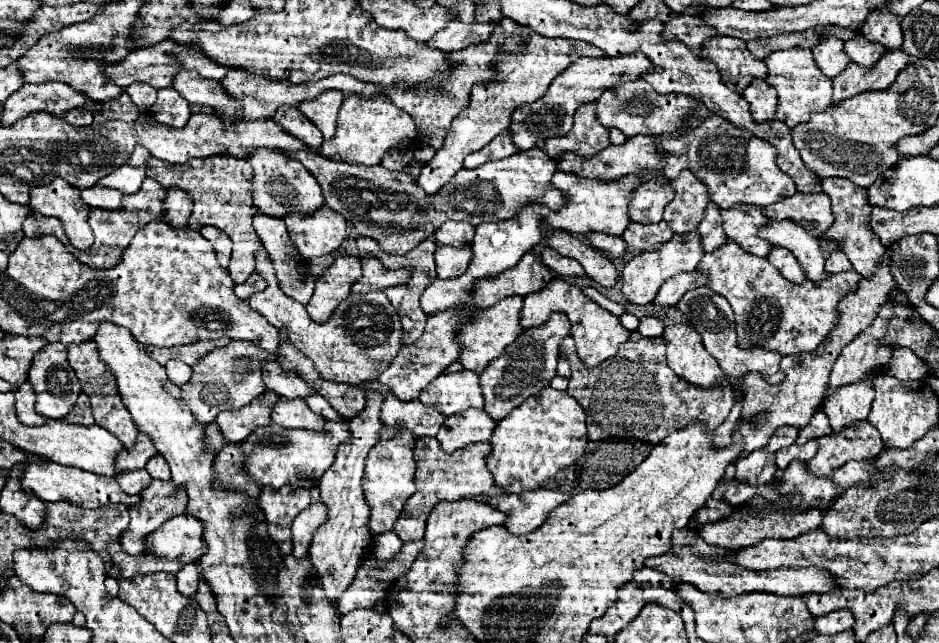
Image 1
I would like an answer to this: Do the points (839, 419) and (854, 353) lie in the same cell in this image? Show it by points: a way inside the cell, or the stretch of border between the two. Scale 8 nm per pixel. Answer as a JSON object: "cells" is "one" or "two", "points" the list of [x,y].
{"cells":"two","points":[[824,399],[834,394],[841,386],[853,385],[853,382],[863,381],[863,378],[868,377],[872,369],[885,366]]}

